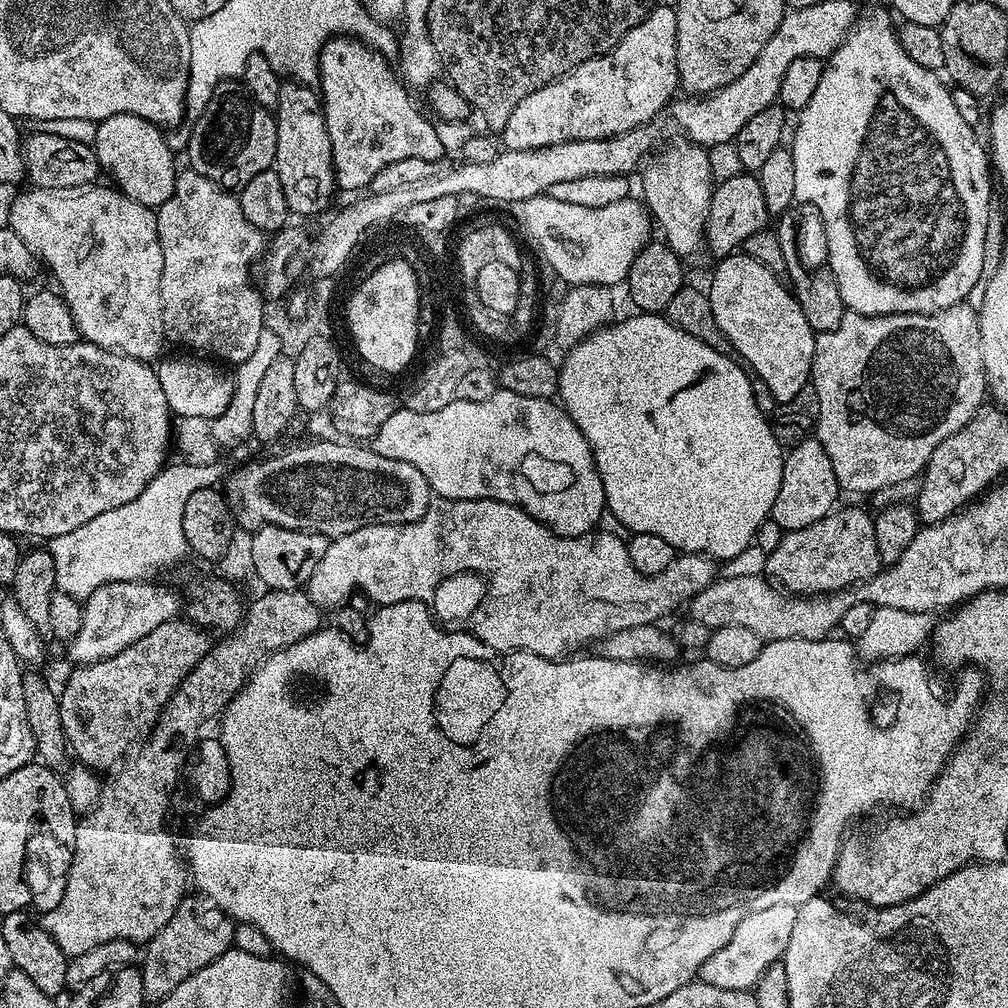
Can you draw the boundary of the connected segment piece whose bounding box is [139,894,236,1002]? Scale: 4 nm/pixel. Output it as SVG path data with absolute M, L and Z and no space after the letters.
M185 895L178 910L174 910L174 918L170 918L170 922L166 922L166 926L162 926L162 930L158 930L158 934L154 934L154 938L143 949L139 969L145 1001L155 1002L166 998L175 988L182 986L186 978L190 978L198 970L202 970L202 966L214 962L233 947L236 924L232 917L224 913L212 901L211 896L192 895Z

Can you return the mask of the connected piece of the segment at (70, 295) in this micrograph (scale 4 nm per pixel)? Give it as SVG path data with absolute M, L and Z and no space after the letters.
M33 187L33 192L13 198L6 224L16 231L18 238L28 243L39 259L41 256L48 263L49 270L60 283L60 295L74 314L76 328L87 343L122 352L136 360L152 362L161 355L160 347L166 344L160 317L162 246L156 239L156 218L149 209L134 202L119 188L100 187L63 190Z

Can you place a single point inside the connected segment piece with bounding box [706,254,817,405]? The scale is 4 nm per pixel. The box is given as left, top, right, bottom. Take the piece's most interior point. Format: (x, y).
(754, 308)

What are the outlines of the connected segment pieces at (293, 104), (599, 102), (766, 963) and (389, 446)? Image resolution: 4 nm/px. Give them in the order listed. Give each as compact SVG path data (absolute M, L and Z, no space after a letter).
M284 82L276 100L276 159L274 173L280 181L282 200L292 212L306 212L315 206L327 211L332 195L338 192L336 171L332 161L330 134L326 130L324 105L321 97L307 84Z
M657 6L649 12L648 17L638 26L634 26L601 56L582 62L565 76L534 90L518 106L514 114L502 129L502 144L508 150L526 150L548 148L551 144L565 144L571 140L607 140L609 136L622 136L625 132L639 129L639 124L648 124L667 104L675 92L678 92L680 75L676 65L676 9Z
M779 904L754 910L742 918L733 937L717 952L710 954L710 958L706 958L698 973L699 979L710 986L722 986L722 990L746 992L755 989L764 971L783 957L790 936L794 934L796 910L795 904Z
M500 388L486 402L466 402L465 400L453 400L452 404L443 406L440 410L424 413L415 407L397 407L394 412L388 414L384 420L379 421L374 437L374 450L386 458L394 458L402 462L410 462L428 480L428 486L437 497L445 500L497 500L503 504L513 504L516 508L523 508L538 521L558 536L585 536L599 525L600 516L606 511L604 502L604 487L600 472L596 469L596 460L592 457L592 448L586 442L582 430L568 417L567 412L559 403L542 398L530 398L526 394L514 394L510 390Z

